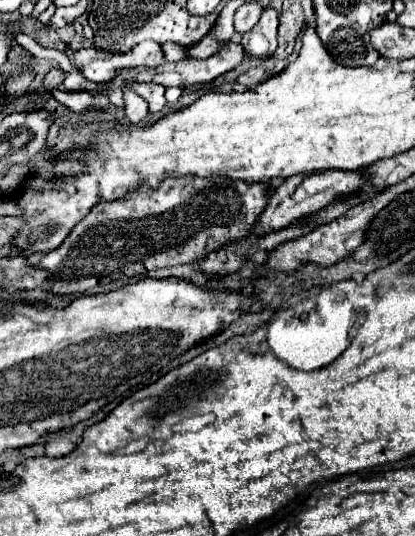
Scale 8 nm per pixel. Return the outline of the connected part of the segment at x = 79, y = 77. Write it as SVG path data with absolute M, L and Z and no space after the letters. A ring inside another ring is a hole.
M71 61L67 76L63 84L69 91L83 90L91 92L95 89L98 89L105 94L107 94L109 91L109 83L98 84L87 80L81 73L76 70Z

